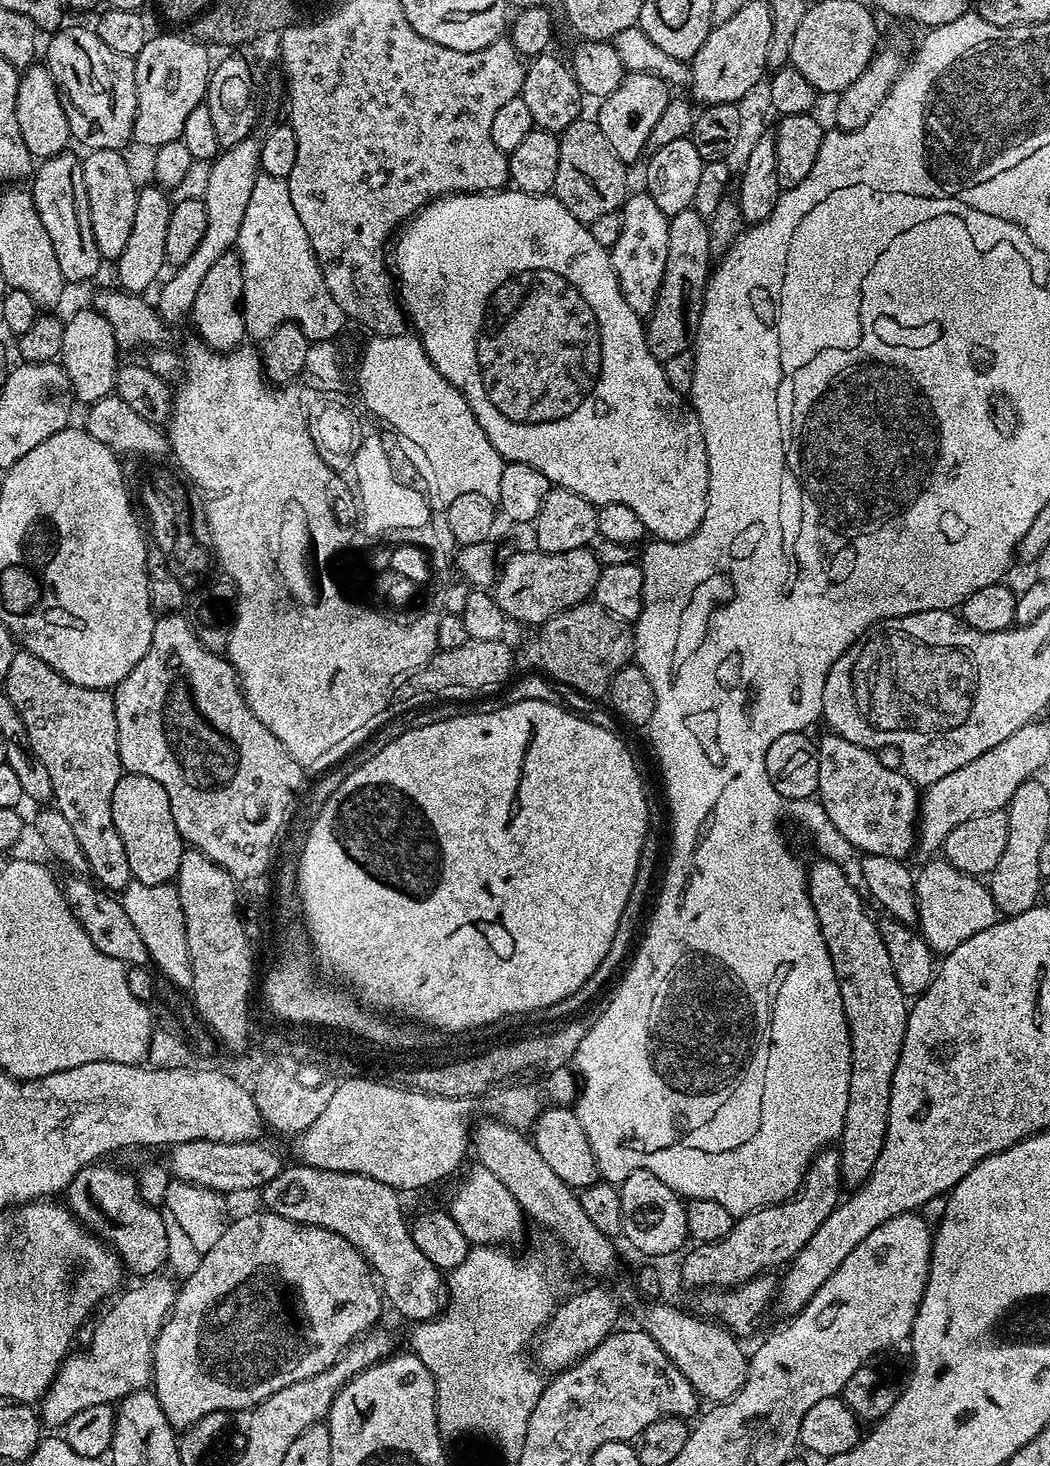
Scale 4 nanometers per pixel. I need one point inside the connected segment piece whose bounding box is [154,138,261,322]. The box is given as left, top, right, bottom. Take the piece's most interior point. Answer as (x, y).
(232, 174)

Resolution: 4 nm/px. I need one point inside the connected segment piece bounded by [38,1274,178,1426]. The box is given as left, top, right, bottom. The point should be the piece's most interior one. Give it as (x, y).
(118, 1361)

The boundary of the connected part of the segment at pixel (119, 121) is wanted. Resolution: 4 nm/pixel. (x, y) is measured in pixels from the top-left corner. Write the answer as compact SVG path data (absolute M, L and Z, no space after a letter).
M68 27L51 33L46 67L58 86L62 110L66 110L66 122L72 131L71 139L85 144L88 150L120 150L132 140L138 110L135 59L110 50L91 27Z

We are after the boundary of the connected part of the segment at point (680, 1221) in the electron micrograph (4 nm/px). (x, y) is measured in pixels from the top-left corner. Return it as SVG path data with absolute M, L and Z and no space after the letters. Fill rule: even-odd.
M639 1168L631 1172L629 1176L623 1177L618 1187L622 1202L622 1226L624 1227L622 1236L623 1239L628 1239L638 1251L645 1252L648 1258L656 1258L652 1256L668 1256L671 1252L678 1251L684 1243L689 1243L685 1201L677 1192L670 1190L670 1186L662 1182L662 1178L650 1174L650 1170Z

